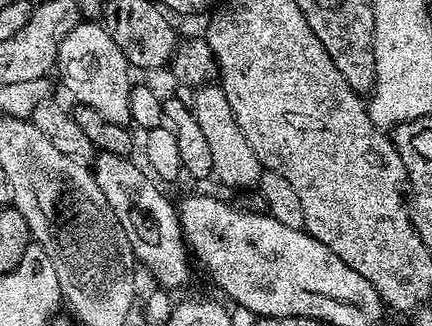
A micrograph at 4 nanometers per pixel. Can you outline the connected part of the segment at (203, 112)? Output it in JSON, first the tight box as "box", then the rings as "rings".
{"box":[193,86,264,188],"rings":[[[203,86],[198,89],[193,103],[193,124],[199,127],[203,135],[202,143],[213,157],[213,176],[227,188],[251,188],[259,183],[264,171],[257,154],[253,154],[253,146],[241,134],[241,126],[237,126],[237,118],[233,118],[233,106],[229,106],[229,98],[225,98],[222,87]]]}

